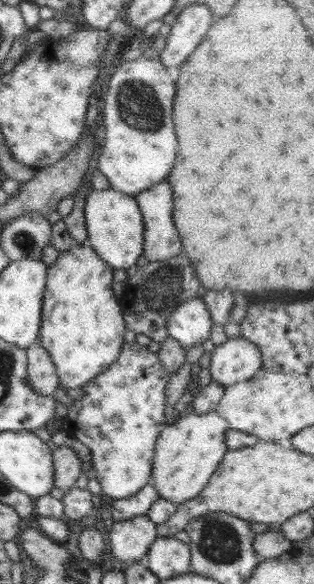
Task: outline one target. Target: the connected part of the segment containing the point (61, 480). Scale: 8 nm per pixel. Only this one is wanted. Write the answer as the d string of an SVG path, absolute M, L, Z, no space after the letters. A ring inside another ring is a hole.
M52 446L54 487L67 492L76 487L75 481L79 477L82 462L77 453L67 446Z

